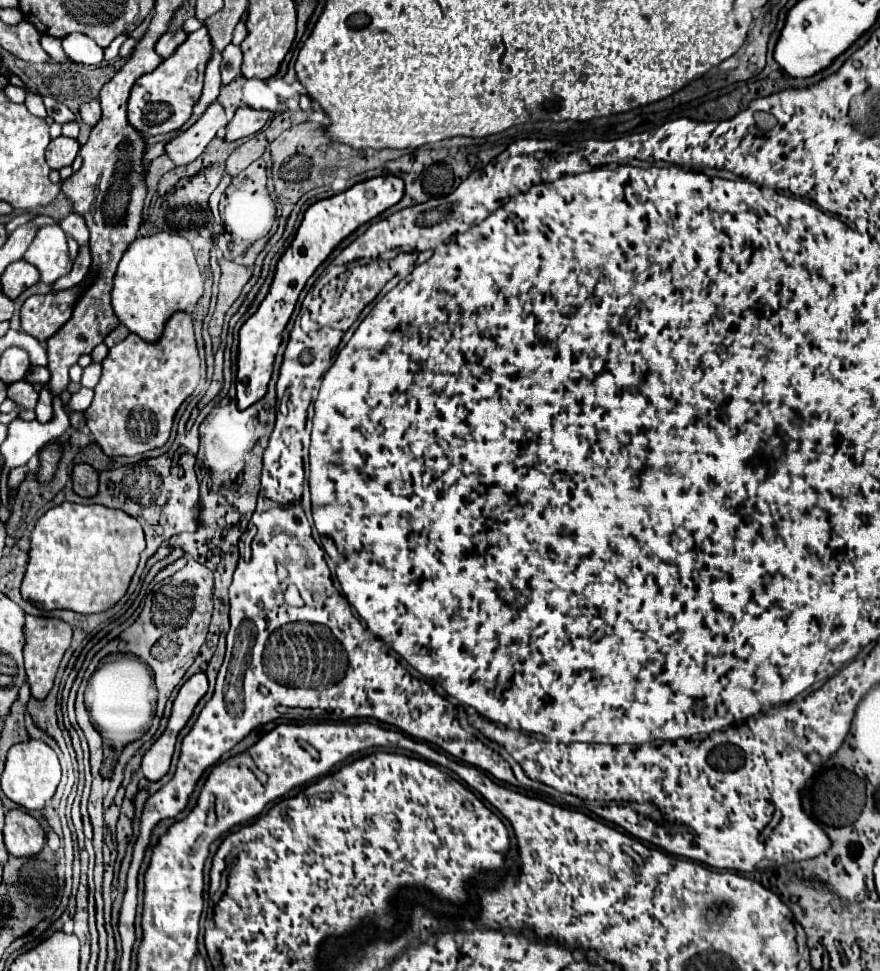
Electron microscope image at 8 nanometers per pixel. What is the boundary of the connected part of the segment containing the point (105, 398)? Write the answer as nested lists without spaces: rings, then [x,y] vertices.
[[[189,313],[173,315],[163,331],[163,337],[157,343],[147,345],[143,339],[131,333],[125,341],[109,349],[109,355],[103,361],[101,379],[95,385],[93,403],[85,411],[85,425],[107,457],[139,455],[163,447],[171,435],[177,409],[197,389],[199,379],[201,379],[201,361],[193,333],[193,319]]]

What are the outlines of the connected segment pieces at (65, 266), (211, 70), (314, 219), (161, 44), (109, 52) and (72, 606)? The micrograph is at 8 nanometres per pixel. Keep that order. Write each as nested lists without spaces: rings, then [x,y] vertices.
[[[59,225],[41,227],[25,251],[23,259],[39,269],[43,283],[53,285],[59,277],[71,271],[71,257],[65,241],[65,233]]]
[[[213,51],[211,59],[209,59],[209,63],[207,63],[207,69],[205,69],[205,87],[203,87],[203,95],[199,97],[197,107],[193,107],[193,115],[191,115],[191,119],[189,119],[189,121],[187,121],[175,135],[179,135],[179,133],[183,133],[185,129],[189,129],[189,127],[191,127],[191,125],[205,113],[205,109],[219,97],[219,89],[221,89],[219,65],[221,65],[221,53],[219,53],[219,51]]]
[[[383,175],[373,177],[361,183],[355,183],[351,189],[333,195],[329,199],[321,199],[313,203],[297,229],[297,235],[285,255],[279,259],[275,277],[269,289],[269,295],[259,305],[257,313],[251,315],[245,325],[239,331],[239,359],[237,359],[237,401],[239,409],[247,409],[263,395],[267,393],[267,385],[271,381],[273,363],[277,349],[283,339],[283,331],[291,319],[291,313],[295,309],[297,297],[301,289],[305,287],[307,279],[315,273],[315,269],[329,257],[329,253],[347,237],[351,235],[359,225],[371,221],[373,217],[381,215],[385,209],[399,203],[403,197],[403,179],[395,175]]]
[[[181,27],[181,29],[175,29],[175,31],[167,31],[167,33],[157,41],[155,49],[159,51],[159,55],[169,57],[185,39],[187,39],[187,33],[183,31],[183,27]]]
[[[122,34],[118,37],[116,37],[111,42],[109,47],[104,49],[104,60],[110,61],[110,60],[114,59],[115,57],[117,57],[119,54],[120,46],[122,45],[122,43],[124,43],[124,41],[127,37],[129,37],[128,34]]]
[[[61,503],[49,509],[31,533],[21,597],[43,611],[69,609],[81,615],[107,611],[125,595],[143,549],[143,529],[125,511],[103,505]]]

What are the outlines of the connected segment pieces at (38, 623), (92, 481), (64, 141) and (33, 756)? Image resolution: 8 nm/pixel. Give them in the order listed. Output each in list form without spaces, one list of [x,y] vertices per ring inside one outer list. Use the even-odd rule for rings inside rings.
[[[25,615],[25,621],[27,621],[25,623],[27,645],[25,645],[23,653],[25,653],[27,683],[31,687],[31,695],[41,701],[51,691],[57,667],[61,663],[61,657],[71,643],[71,627],[61,619],[45,619],[45,617],[33,617],[33,615]]]
[[[85,463],[75,465],[71,481],[73,481],[73,491],[81,497],[93,497],[97,493],[99,477],[97,477],[97,471],[91,465],[85,465]]]
[[[61,135],[49,143],[45,159],[51,169],[61,169],[61,167],[71,165],[77,153],[79,153],[79,143],[75,139]]]
[[[25,741],[9,749],[5,769],[1,773],[1,789],[7,799],[25,809],[43,809],[45,803],[55,795],[61,779],[61,765],[57,753],[43,741]]]

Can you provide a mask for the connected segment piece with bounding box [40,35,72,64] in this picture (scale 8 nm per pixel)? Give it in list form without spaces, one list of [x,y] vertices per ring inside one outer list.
[[[42,35],[40,43],[43,49],[51,56],[54,63],[65,64],[72,62],[62,49],[61,39],[50,35]]]

